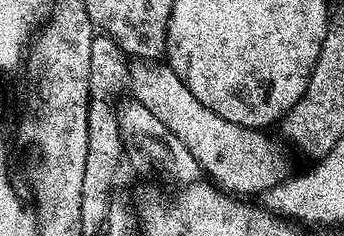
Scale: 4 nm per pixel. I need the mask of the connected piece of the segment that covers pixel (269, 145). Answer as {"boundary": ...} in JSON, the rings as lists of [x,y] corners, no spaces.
{"boundary":[[[137,61],[129,70],[129,80],[132,100],[143,103],[143,107],[147,107],[147,111],[154,113],[163,122],[163,127],[167,127],[167,131],[171,131],[171,135],[175,135],[175,139],[179,139],[179,143],[183,143],[183,147],[187,147],[187,151],[191,151],[191,155],[195,155],[202,174],[218,189],[230,195],[249,195],[245,193],[264,195],[268,189],[291,176],[290,150],[276,136],[274,136],[275,138],[268,137],[268,132],[236,125],[223,119],[223,115],[215,115],[215,111],[203,107],[203,103],[199,103],[199,99],[195,99],[195,95],[191,95],[189,88],[183,83],[183,79],[179,79],[179,75],[175,75],[175,71],[168,63]]]}

